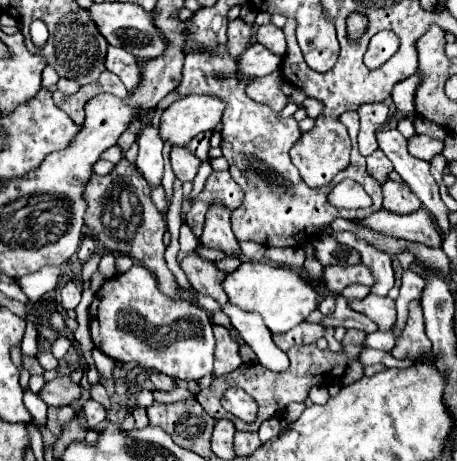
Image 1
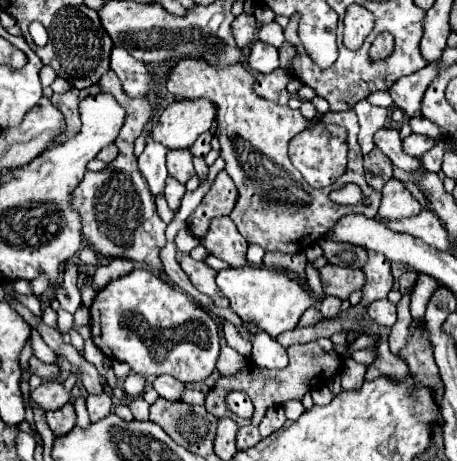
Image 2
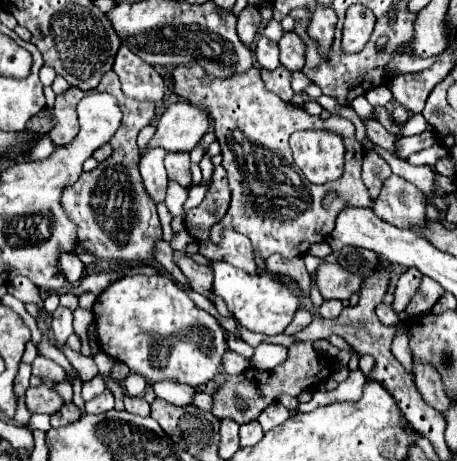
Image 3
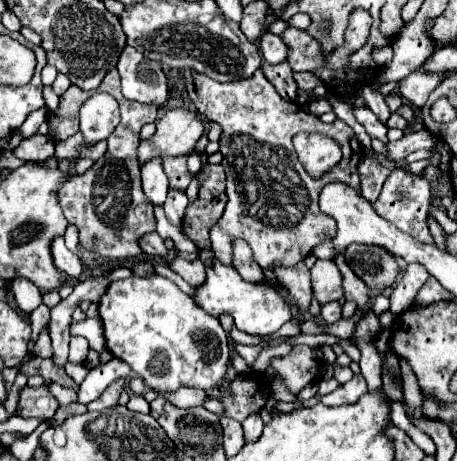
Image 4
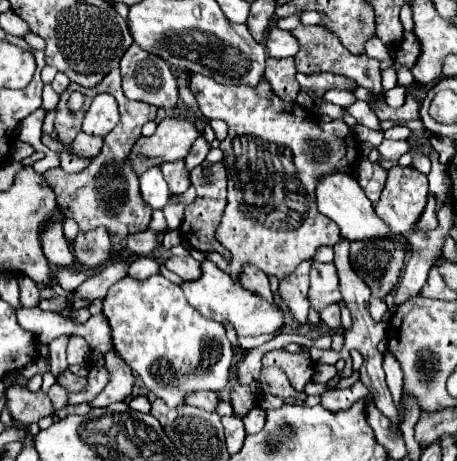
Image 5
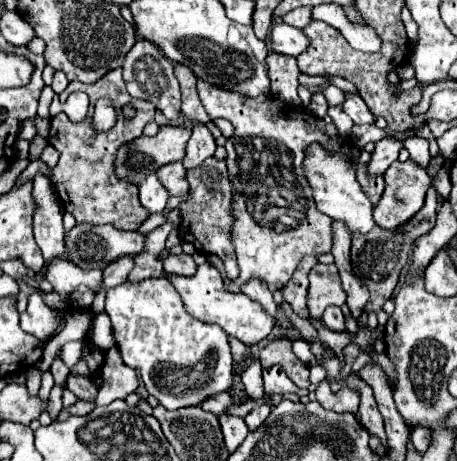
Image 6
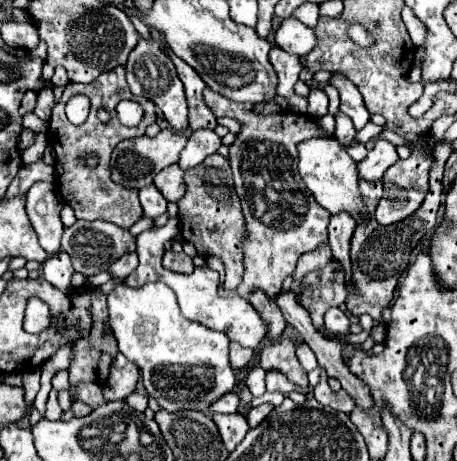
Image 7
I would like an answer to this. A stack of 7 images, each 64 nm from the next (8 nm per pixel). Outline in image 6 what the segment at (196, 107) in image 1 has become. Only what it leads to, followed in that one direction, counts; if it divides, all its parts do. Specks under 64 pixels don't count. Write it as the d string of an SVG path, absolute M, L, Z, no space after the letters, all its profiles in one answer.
M176 124L160 126L158 134L152 138L140 136L138 140L118 150L116 174L132 182L144 180L160 166L182 160L186 154L186 142L190 136L192 136L190 128L176 126Z

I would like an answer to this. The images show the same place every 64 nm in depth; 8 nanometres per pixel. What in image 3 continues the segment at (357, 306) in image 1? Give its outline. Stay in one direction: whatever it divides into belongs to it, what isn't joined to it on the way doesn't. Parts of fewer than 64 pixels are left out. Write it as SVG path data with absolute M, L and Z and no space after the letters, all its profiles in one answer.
M378 304L378 306L374 308L374 312L376 312L378 320L380 320L382 324L386 324L386 326L394 326L394 324L398 322L398 314L394 314L394 308L392 308L390 304Z

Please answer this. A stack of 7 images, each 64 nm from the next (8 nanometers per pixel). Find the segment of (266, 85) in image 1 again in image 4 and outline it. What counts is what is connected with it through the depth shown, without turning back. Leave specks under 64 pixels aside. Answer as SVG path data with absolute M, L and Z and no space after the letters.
M282 62L282 64L262 64L260 66L264 76L270 80L270 84L276 88L276 92L284 98L284 100L296 100L296 82L292 78L292 68Z

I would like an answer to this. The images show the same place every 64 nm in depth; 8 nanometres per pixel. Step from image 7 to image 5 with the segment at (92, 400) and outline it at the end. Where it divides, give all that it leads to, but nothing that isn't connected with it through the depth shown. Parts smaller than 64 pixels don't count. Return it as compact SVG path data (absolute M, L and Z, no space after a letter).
M64 370L60 376L56 376L56 382L66 388L68 392L82 392L86 388L86 380L74 376L70 370Z

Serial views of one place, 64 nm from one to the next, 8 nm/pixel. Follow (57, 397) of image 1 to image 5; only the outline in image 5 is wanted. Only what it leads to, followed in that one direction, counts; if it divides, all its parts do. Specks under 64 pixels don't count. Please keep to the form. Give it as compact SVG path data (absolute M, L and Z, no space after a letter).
M14 384L12 388L8 388L6 392L6 406L12 412L12 418L24 422L24 424L32 424L38 422L44 416L52 416L54 406L50 402L48 406L48 394L38 390L38 392L30 392L26 386Z

